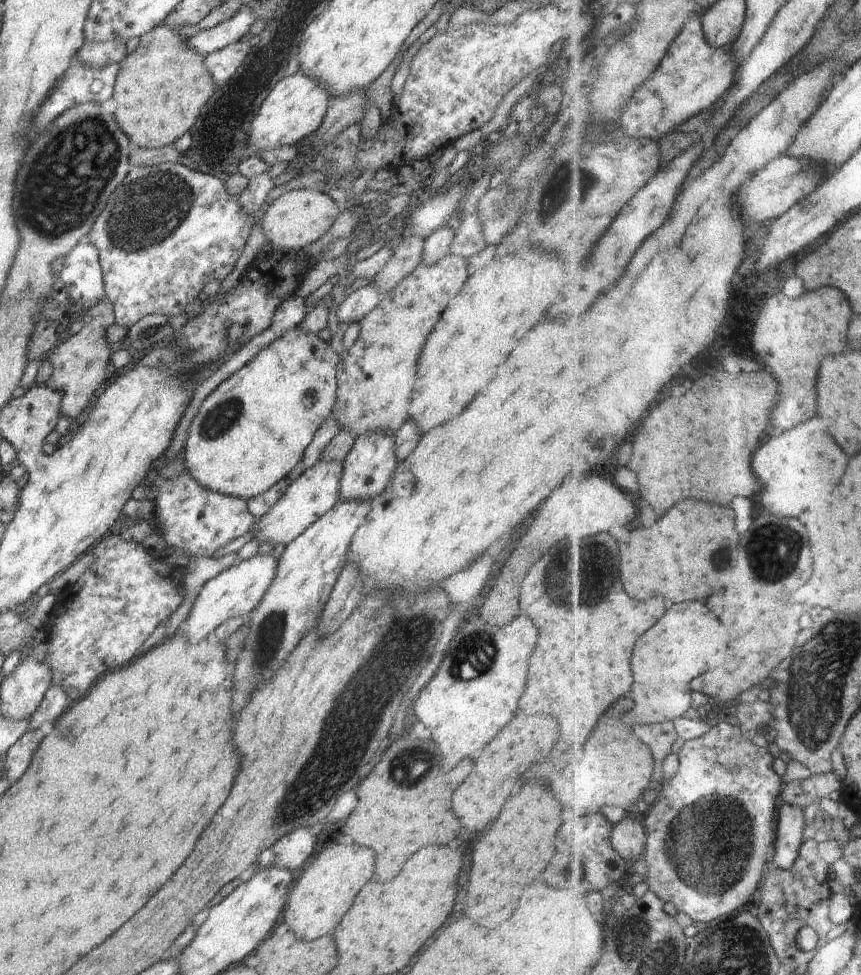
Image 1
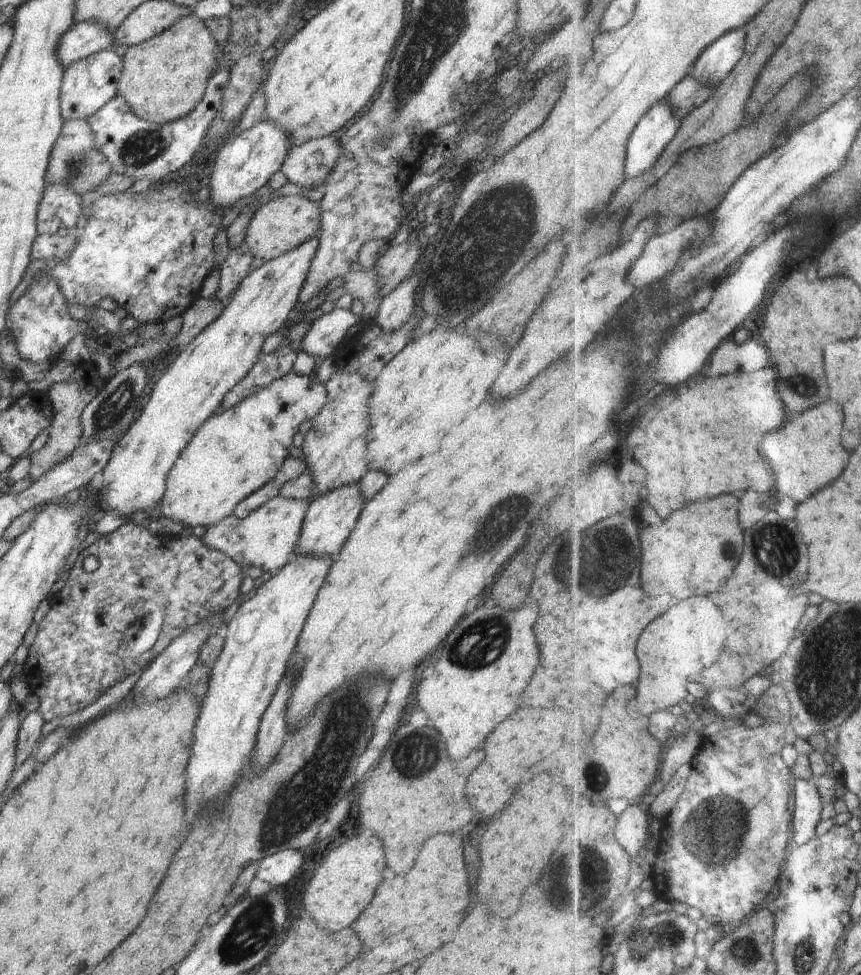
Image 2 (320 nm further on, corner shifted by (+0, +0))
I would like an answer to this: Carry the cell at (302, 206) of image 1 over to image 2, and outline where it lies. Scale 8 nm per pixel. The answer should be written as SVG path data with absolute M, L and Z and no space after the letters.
M302 194L275 198L254 212L249 220L244 244L254 258L270 262L318 234L320 213L316 202L306 199Z

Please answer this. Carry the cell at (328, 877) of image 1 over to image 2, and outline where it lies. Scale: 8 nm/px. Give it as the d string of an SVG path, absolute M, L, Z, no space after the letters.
M376 836L366 840L352 838L344 842L336 850L326 852L324 861L306 885L302 900L305 910L310 912L312 920L326 932L335 933L348 928L358 918L358 914L362 914L362 910L370 904L374 890L382 880L384 868L384 850Z

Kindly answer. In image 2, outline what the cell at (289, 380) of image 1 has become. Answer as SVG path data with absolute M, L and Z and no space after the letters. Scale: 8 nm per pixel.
M290 372L236 407L218 411L196 431L168 472L165 493L158 504L162 516L198 532L228 518L239 502L278 474L281 464L288 457L287 449L293 444L299 424L306 419L312 420L327 401L326 389L318 379Z

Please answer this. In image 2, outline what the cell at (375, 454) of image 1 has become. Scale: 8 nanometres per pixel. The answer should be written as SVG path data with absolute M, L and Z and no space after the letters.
M359 483L341 486L315 498L309 503L304 517L295 548L296 554L312 555L313 557L334 557L337 555L355 527L365 502Z

